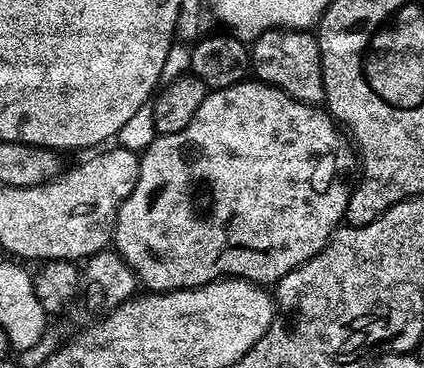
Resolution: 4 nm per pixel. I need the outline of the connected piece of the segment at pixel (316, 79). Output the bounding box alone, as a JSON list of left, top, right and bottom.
[249,29,324,106]

